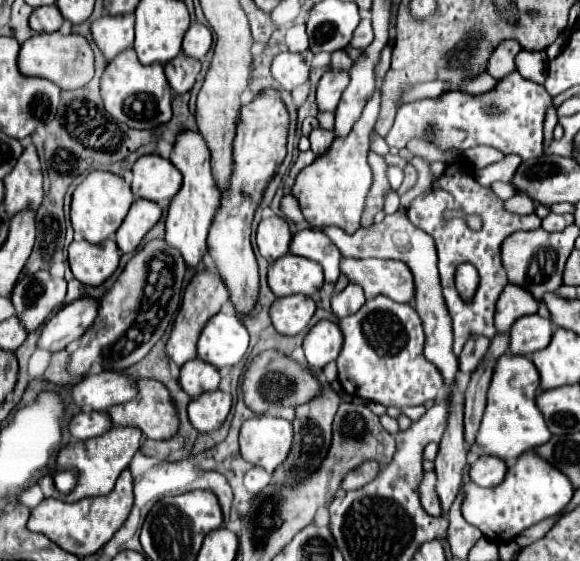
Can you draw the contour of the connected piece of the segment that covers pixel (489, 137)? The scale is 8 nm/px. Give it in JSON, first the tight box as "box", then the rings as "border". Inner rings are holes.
{"box":[385,71,553,161],"border":[[[515,71],[481,97],[471,97],[463,91],[447,91],[435,99],[421,99],[403,105],[397,111],[395,123],[385,135],[385,141],[391,149],[403,149],[415,137],[429,137],[439,149],[457,151],[459,155],[469,147],[489,145],[505,155],[517,153],[527,161],[544,154],[545,113],[551,105],[553,97],[543,85],[527,81]],[[503,91],[515,91],[515,97],[505,97]],[[489,109],[495,109],[495,113],[489,113]]]}

